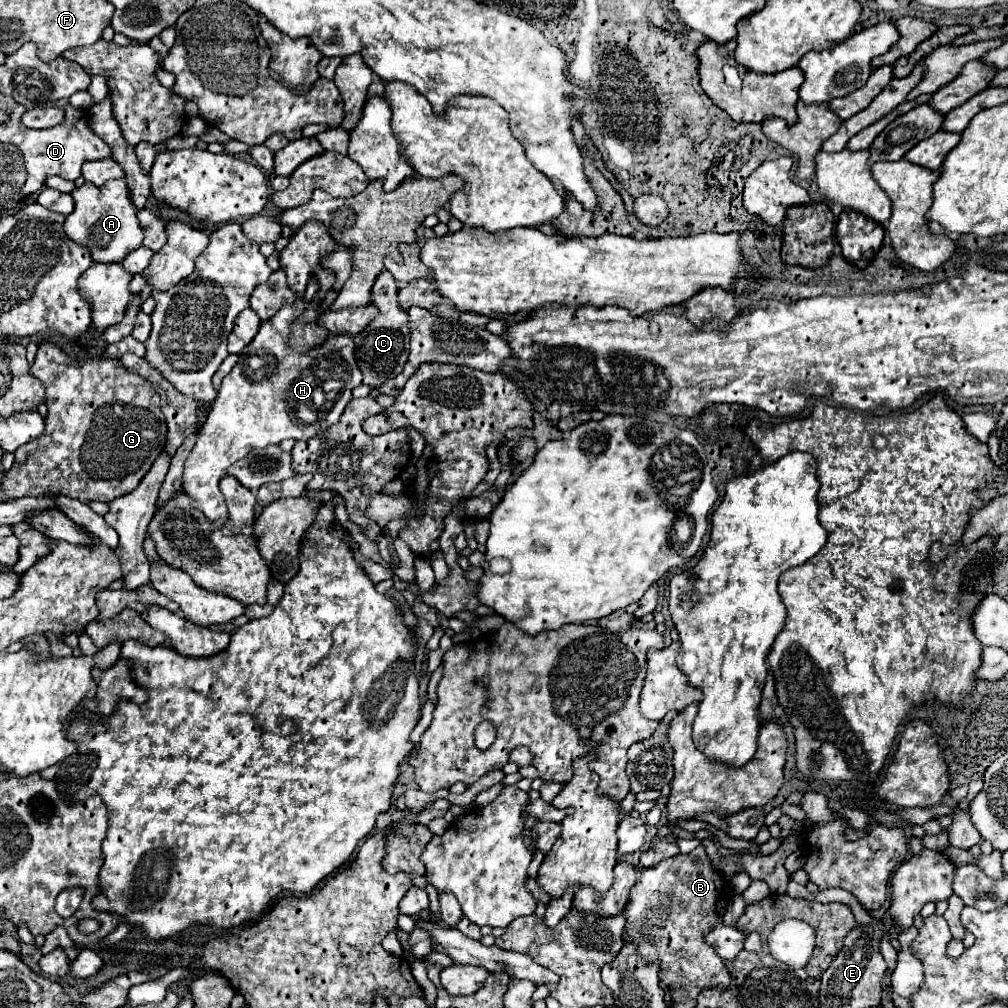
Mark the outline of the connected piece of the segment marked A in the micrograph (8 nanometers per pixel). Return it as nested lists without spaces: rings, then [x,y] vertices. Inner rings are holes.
[[[111,179],[103,187],[93,183],[85,183],[73,189],[75,209],[65,219],[65,233],[79,245],[91,249],[93,261],[99,263],[113,263],[123,261],[127,251],[139,247],[143,243],[143,227],[137,219],[137,207],[133,205],[131,191],[125,179]]]

